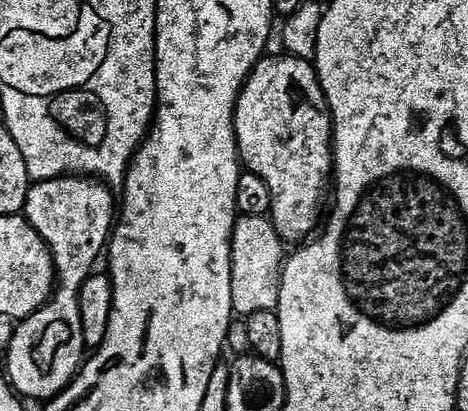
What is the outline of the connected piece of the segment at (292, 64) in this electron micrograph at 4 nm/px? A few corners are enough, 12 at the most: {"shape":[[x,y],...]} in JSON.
{"shape":[[260,58],[235,100],[240,163],[284,243],[321,222],[331,113],[308,59]]}

